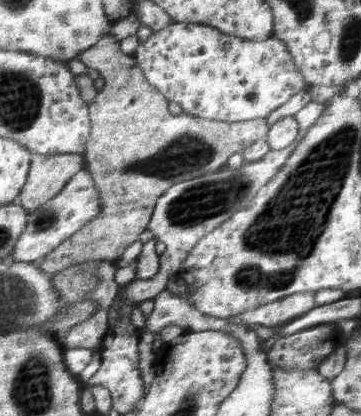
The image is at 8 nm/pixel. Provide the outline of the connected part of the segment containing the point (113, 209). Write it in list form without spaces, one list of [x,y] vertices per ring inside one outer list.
[[[106,33],[100,42],[75,56],[87,67],[96,69],[104,78],[100,94],[89,102],[92,135],[89,137],[88,148],[82,155],[86,163],[85,169],[89,171],[90,179],[101,194],[102,208],[96,219],[90,219],[73,238],[66,239],[61,246],[36,263],[41,272],[55,274],[86,259],[117,260],[130,244],[139,240],[138,236],[146,230],[152,218],[158,198],[170,186],[220,171],[226,166],[230,156],[242,154],[254,142],[265,139],[268,135],[267,118],[229,123],[203,119],[184,112],[172,115],[169,111],[169,100],[146,80],[141,66],[136,64],[134,57],[120,51],[120,41],[114,33]]]

